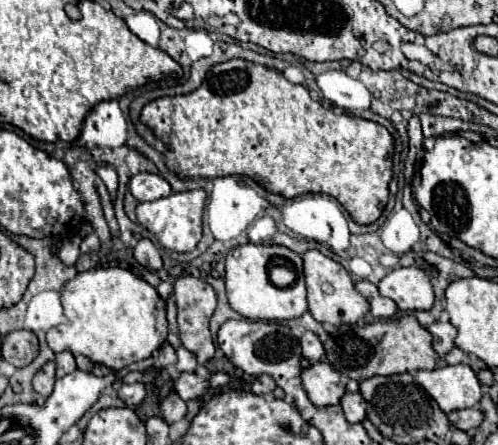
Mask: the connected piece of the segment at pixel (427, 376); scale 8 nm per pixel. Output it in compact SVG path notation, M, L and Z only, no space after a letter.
M465 364L419 370L415 380L427 390L443 412L477 408L481 402L481 384L477 374Z

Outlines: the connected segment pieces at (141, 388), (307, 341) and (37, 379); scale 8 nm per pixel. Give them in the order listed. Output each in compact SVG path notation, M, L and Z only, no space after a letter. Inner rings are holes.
M135 382L135 384L121 384L117 390L117 396L129 406L129 408L137 408L145 396L147 396L147 388L143 382Z
M305 332L299 342L301 342L301 352L309 362L319 362L323 358L323 346L313 332Z
M49 362L33 376L33 388L41 398L47 398L53 392L53 384L55 384L55 362Z

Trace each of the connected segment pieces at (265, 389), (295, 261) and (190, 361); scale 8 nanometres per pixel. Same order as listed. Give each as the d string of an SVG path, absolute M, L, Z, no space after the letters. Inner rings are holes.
M259 376L255 382L253 382L253 392L255 394L271 394L275 390L275 380L271 376Z
M245 244L237 246L227 254L225 260L225 286L227 286L227 298L235 312L249 320L273 320L283 322L291 318L299 318L307 310L307 290L303 280L303 262L301 256L291 252L289 248L277 246L277 244ZM271 266L285 266L295 274L293 284L279 288L269 278Z
M183 346L177 350L177 362L176 368L179 372L194 372L195 366L197 366L197 360L195 360L195 356L189 352L189 350L185 350Z

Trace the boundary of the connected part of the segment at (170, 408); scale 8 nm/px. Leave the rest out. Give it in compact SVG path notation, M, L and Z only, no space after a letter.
M173 392L169 396L165 396L165 398L159 400L159 410L161 410L161 418L167 424L173 424L173 422L185 418L185 414L187 414L185 402L177 394L173 394Z

